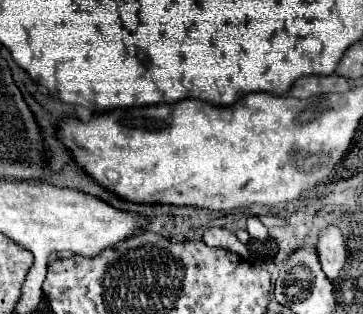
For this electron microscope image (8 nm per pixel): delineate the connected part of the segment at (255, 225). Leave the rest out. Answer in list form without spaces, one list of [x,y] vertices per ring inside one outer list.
[[[250,216],[248,218],[248,234],[250,234],[250,238],[260,240],[260,242],[264,242],[268,238],[268,232],[266,232],[264,224],[256,216]]]

